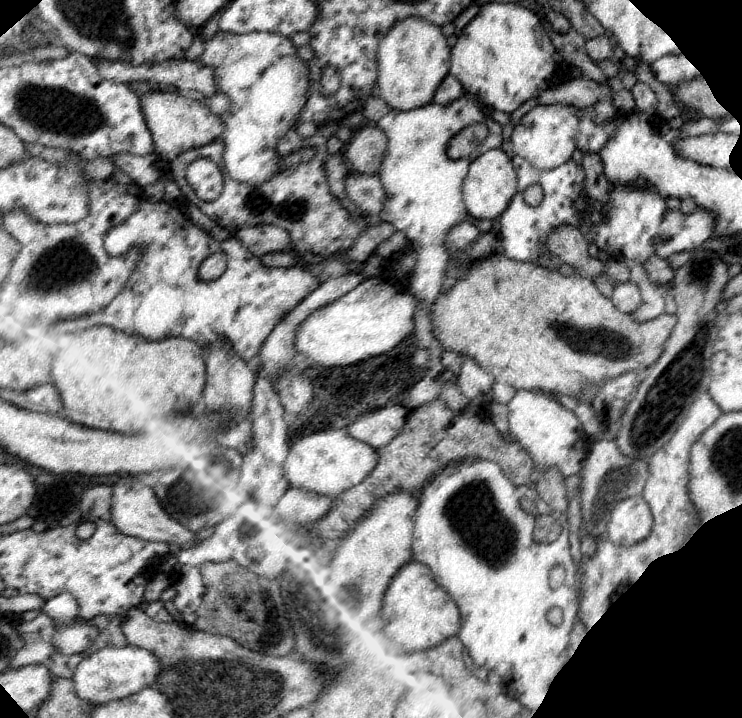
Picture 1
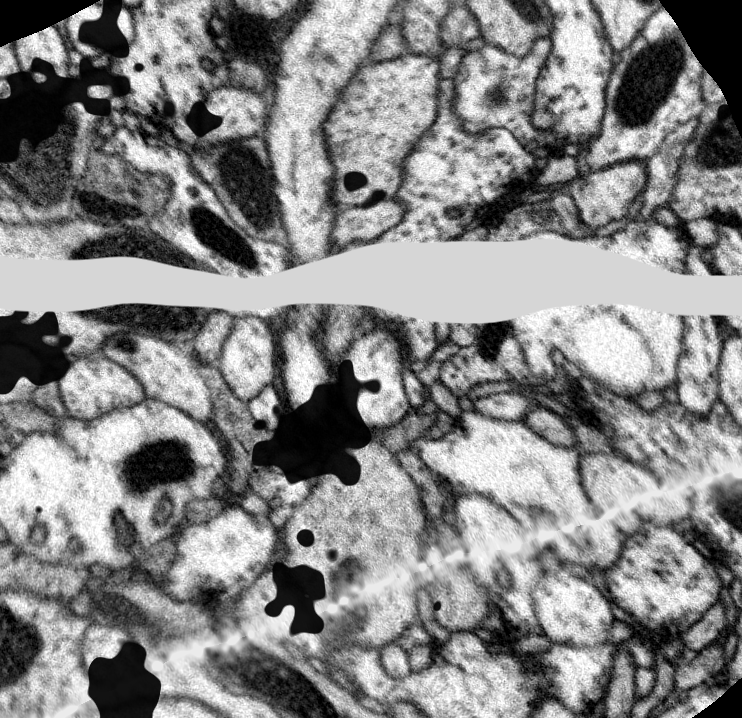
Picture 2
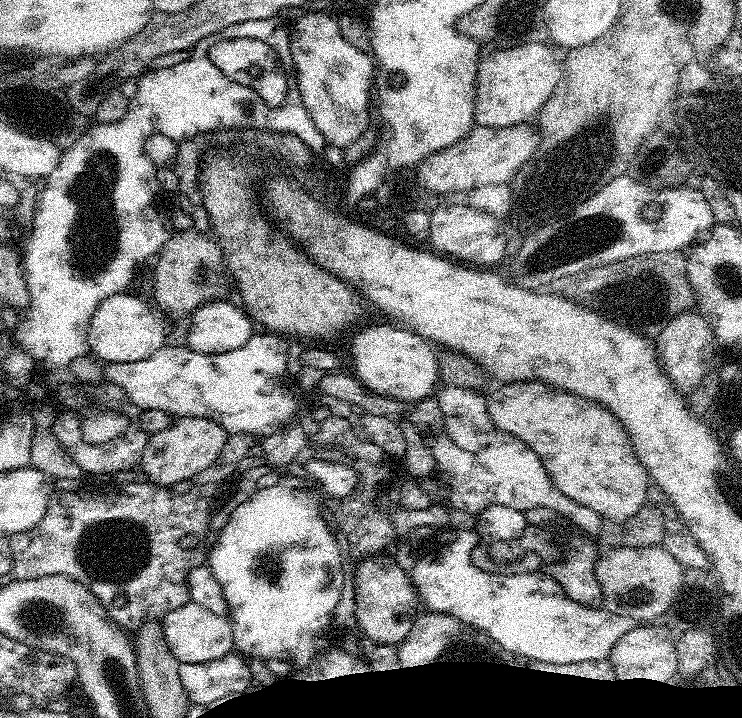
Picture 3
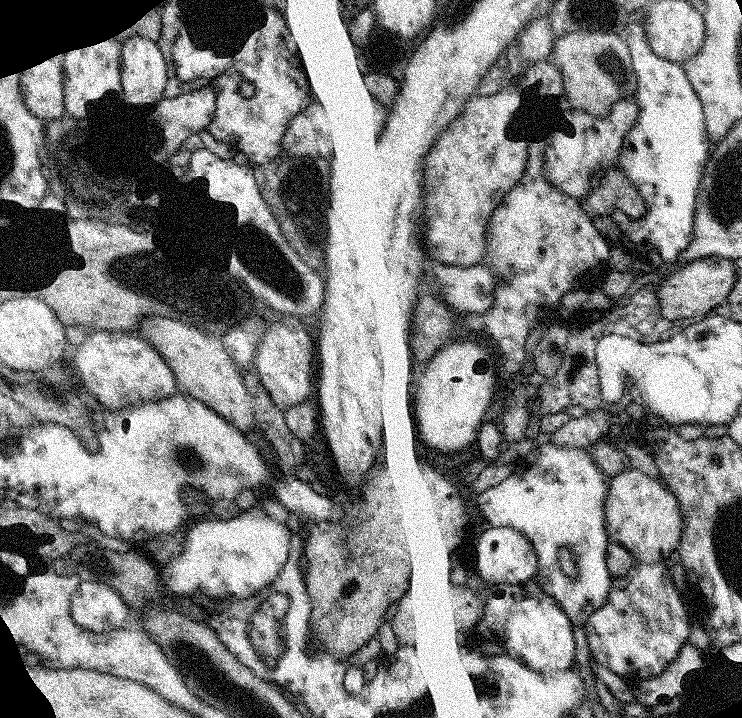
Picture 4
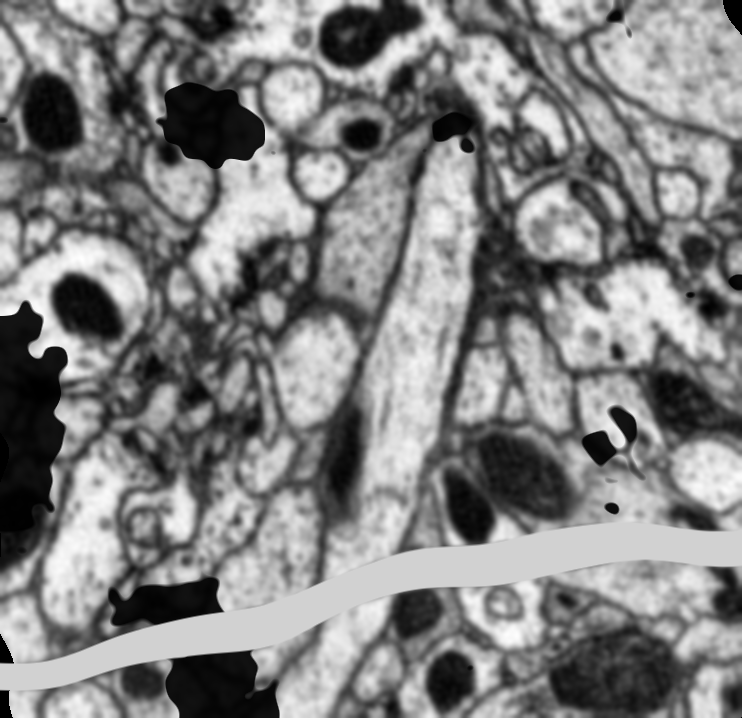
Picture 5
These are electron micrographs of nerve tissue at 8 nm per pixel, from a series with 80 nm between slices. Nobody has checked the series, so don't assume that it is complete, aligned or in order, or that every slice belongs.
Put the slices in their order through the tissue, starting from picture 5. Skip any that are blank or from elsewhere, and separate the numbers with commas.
5, 3, 4, 2, 1

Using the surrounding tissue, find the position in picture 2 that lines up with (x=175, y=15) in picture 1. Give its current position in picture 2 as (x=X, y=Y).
(x=708, y=216)

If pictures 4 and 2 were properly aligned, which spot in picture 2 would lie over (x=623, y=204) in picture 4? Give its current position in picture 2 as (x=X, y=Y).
(x=542, y=119)

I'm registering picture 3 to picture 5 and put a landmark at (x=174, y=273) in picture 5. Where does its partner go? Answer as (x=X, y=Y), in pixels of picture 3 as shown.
(x=271, y=458)

